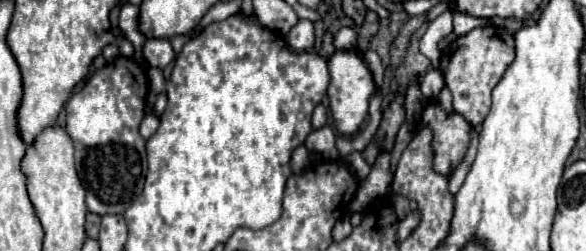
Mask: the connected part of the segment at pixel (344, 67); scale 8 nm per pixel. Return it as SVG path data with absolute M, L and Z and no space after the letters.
M335 51L329 57L329 73L331 73L331 83L327 87L327 95L329 95L329 111L334 119L334 125L339 133L353 135L367 117L369 99L375 93L371 71L367 69L359 51Z

